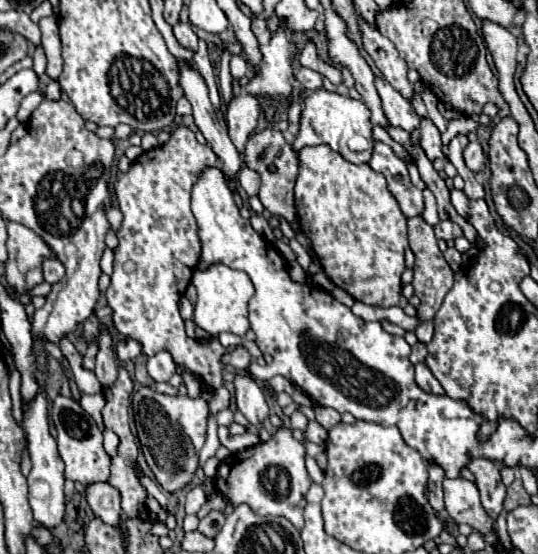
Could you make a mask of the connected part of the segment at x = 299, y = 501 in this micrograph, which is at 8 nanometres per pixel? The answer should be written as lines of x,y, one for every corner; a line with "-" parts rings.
279,427
269,441
235,453
223,461
215,477
215,487
233,505
247,503
257,515
285,517
295,525
295,529
301,531
305,493
311,487
311,477
305,469
305,447
293,437
291,429

